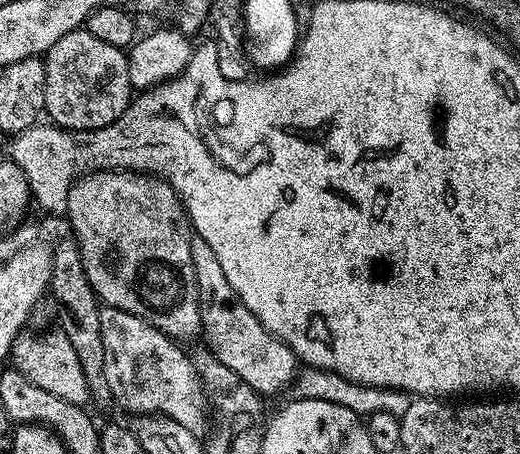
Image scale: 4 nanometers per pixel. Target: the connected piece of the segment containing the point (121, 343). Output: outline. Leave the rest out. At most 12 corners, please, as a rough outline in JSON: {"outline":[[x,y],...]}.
{"outline":[[101,307],[107,385],[133,415],[201,437],[207,400],[180,342]]}

